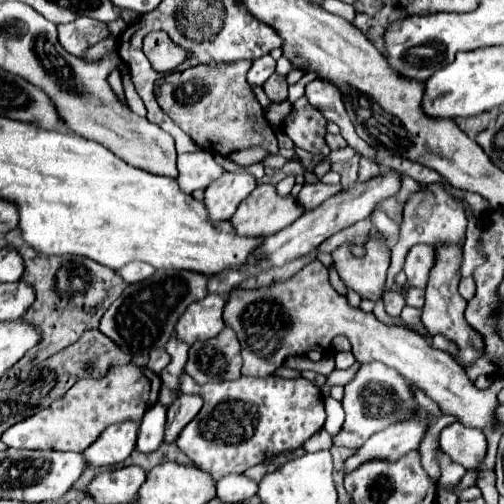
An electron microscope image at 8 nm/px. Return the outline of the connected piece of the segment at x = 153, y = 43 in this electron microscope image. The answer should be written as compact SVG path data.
M164 31L146 35L144 53L146 53L148 61L152 63L152 67L160 73L174 71L188 57L188 51L174 45Z

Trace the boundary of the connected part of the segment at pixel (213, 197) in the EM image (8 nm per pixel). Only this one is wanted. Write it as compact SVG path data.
M224 171L222 177L212 181L206 189L204 203L212 221L224 221L234 215L240 201L244 201L254 189L256 179L246 171Z

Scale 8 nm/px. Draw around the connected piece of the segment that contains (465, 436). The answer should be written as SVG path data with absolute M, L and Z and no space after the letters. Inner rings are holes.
M452 423L440 433L440 447L452 461L464 465L466 469L476 469L486 455L486 435L482 429L466 427L462 423Z

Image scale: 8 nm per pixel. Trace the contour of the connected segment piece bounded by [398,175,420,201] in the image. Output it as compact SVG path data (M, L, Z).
M404 175L404 177L402 177L402 189L400 189L400 193L398 193L398 199L406 201L410 195L414 195L414 193L416 193L416 189L420 189L420 185L418 185L412 177Z

